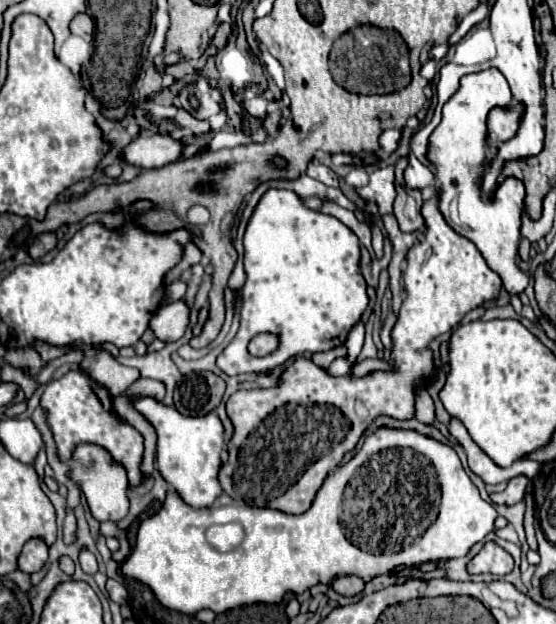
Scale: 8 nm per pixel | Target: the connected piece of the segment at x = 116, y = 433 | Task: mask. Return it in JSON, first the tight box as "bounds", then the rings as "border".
{"bounds":[41,371,145,487],"border":[[[69,371],[61,379],[53,379],[47,383],[43,395],[41,395],[41,409],[45,411],[47,423],[51,427],[57,455],[61,461],[69,463],[73,449],[77,445],[85,443],[97,443],[105,447],[111,455],[111,459],[125,467],[129,487],[137,487],[145,481],[145,475],[141,471],[143,463],[143,437],[141,433],[131,427],[125,419],[121,419],[113,411],[113,397],[105,387],[101,387],[95,379],[85,375],[83,371]]]}

